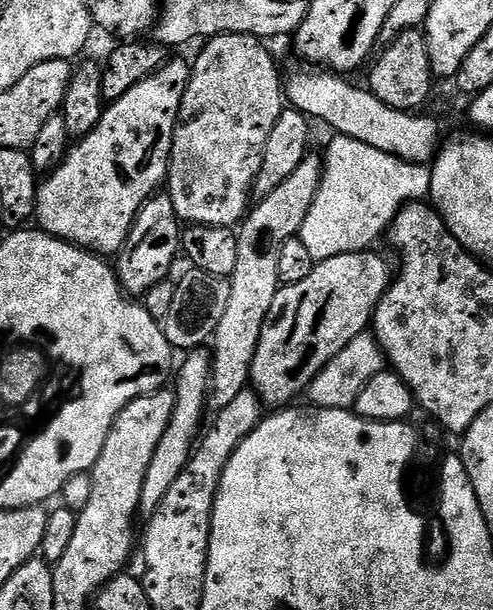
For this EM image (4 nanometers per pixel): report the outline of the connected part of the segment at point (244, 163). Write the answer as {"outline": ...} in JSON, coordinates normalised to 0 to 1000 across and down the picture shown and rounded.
{"outline":[[[444,56],[438,62],[420,64],[412,70],[414,84],[400,92],[398,102],[387,103],[389,123],[385,138],[377,144],[377,157],[369,157],[369,177],[357,198],[357,215],[349,231],[349,254],[341,264],[341,290],[337,293],[337,316],[345,328],[353,328],[353,348],[361,348],[367,366],[394,370],[458,370],[485,372],[495,362],[511,325],[511,308],[519,303],[523,275],[531,275],[531,256],[540,249],[540,230],[548,230],[548,216],[556,216],[556,203],[564,203],[568,187],[580,179],[580,148],[572,139],[572,121],[552,97],[552,89],[542,82],[538,70],[515,59],[497,56]]]}

